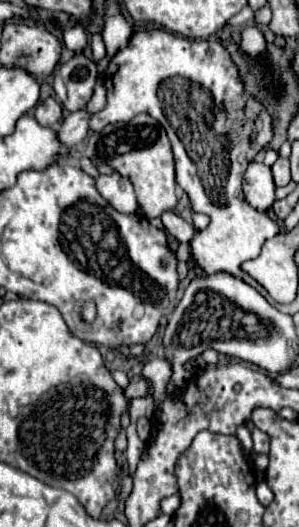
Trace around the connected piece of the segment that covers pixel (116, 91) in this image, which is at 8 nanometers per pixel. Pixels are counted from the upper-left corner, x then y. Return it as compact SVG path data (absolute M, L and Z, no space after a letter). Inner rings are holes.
M163 29L139 31L129 39L127 47L119 49L111 59L105 73L105 87L107 105L91 117L89 129L101 131L109 123L131 121L139 113L155 117L165 127L171 141L176 182L189 195L193 211L207 213L211 217L209 227L195 233L195 237L191 239L193 259L207 275L227 271L247 281L265 299L269 299L265 289L241 271L241 263L247 259L255 259L265 239L279 233L279 225L269 219L267 213L253 209L245 201L241 191L243 175L231 175L231 171L245 171L247 163L255 159L255 155L269 143L271 119L259 119L259 131L253 133L249 141L251 147L247 151L241 149L241 145L231 145L231 133L227 135L225 93L243 91L243 85L237 67L233 65L225 47L213 41L187 39ZM233 147L237 149L235 155ZM201 181L205 183L207 191Z

